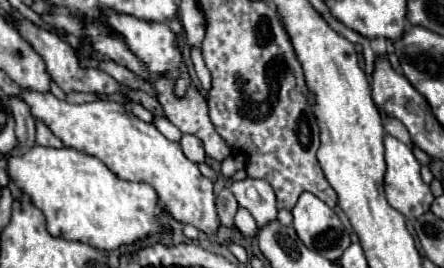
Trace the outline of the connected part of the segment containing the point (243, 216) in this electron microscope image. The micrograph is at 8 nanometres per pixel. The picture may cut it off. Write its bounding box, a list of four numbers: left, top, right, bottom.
[235,207,257,237]

